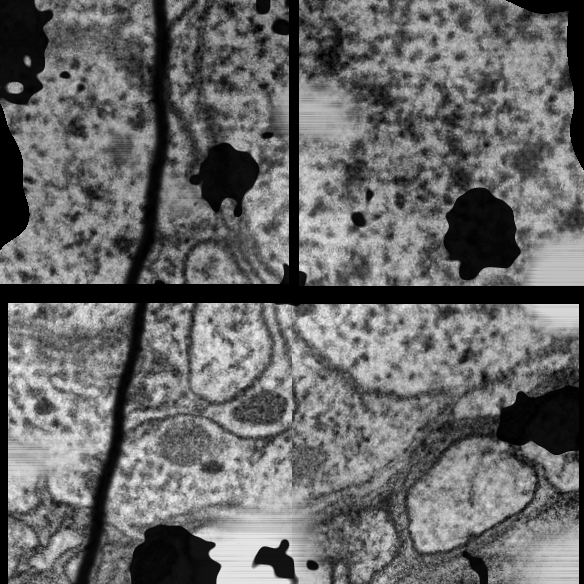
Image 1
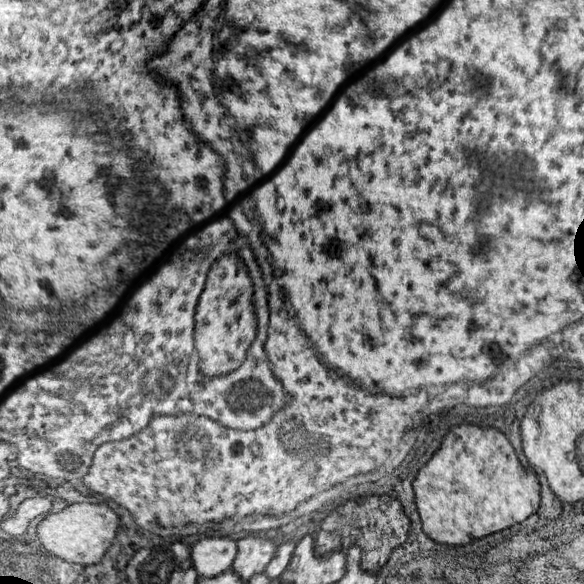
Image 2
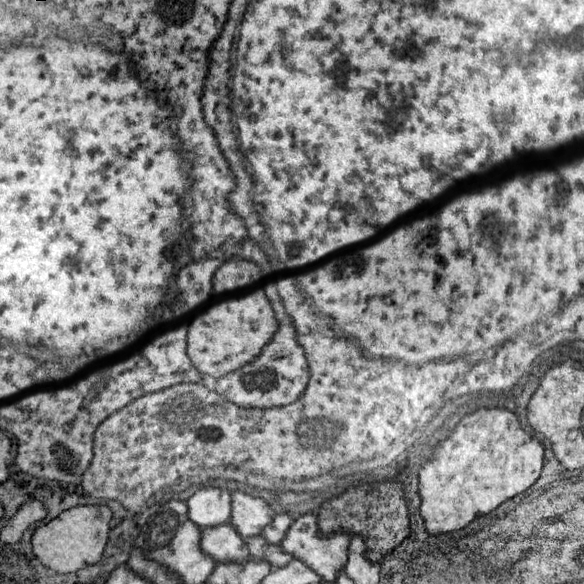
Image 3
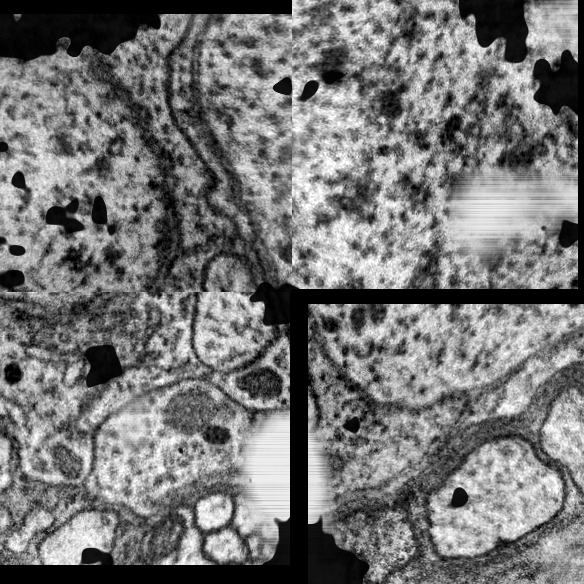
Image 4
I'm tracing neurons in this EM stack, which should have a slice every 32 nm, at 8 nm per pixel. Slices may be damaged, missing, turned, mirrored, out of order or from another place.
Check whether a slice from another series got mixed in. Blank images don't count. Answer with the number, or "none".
none

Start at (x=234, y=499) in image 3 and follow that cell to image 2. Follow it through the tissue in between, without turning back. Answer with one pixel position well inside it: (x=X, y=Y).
(x=255, y=555)

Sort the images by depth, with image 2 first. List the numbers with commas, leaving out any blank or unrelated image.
2, 1, 4, 3

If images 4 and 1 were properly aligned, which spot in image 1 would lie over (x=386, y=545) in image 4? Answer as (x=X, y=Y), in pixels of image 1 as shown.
(x=371, y=544)

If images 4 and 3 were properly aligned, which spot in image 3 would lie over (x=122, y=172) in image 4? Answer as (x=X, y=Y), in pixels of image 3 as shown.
(x=131, y=175)

